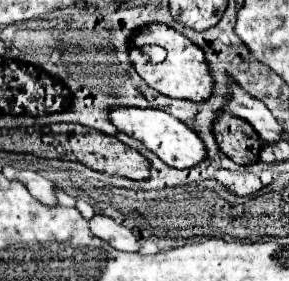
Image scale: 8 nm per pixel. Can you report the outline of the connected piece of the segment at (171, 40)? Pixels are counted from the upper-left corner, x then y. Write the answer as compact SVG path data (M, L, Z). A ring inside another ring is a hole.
M149 24L145 26L145 34L141 34L143 38L137 38L135 44L131 46L131 62L137 70L137 74L157 92L169 96L169 98L183 98L183 100L191 100L191 102L205 102L211 98L213 94L213 78L209 74L209 64L205 60L205 52L193 44L189 38L185 38L181 32L169 28L169 26L161 26L161 24ZM143 46L161 46L167 50L167 58L163 62L149 62L145 58L145 54L141 52Z

